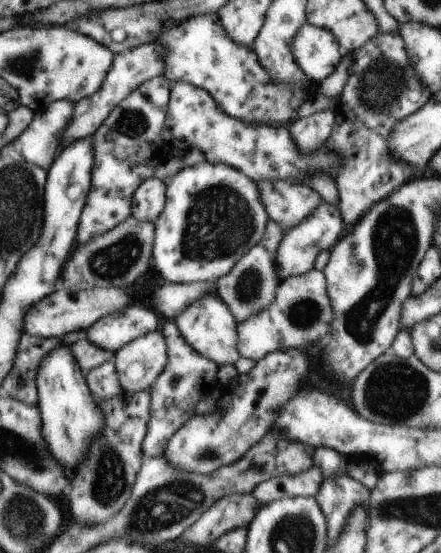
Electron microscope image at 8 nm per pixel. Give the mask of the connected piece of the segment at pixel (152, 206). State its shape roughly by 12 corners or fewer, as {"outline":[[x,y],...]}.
{"outline":[[145,180],[134,195],[132,216],[155,223],[165,210],[166,186]]}

